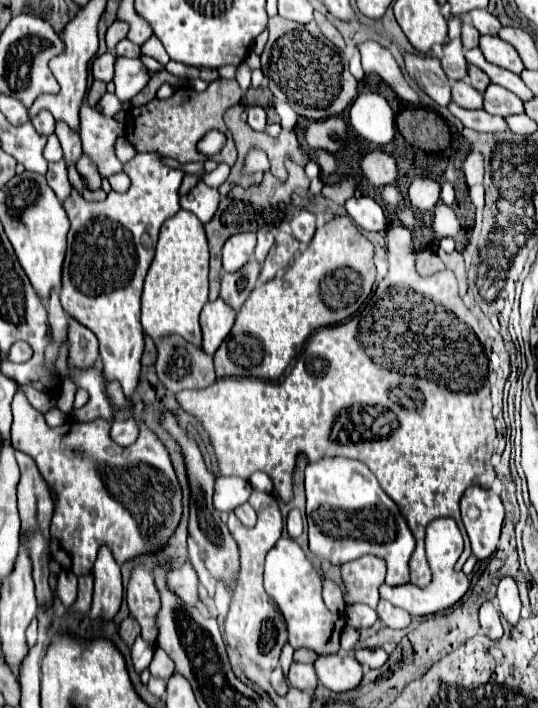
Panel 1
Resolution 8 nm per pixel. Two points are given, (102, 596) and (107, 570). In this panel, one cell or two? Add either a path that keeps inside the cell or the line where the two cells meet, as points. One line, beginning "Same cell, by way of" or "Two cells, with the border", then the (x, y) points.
Same cell, by way of (111, 583)

